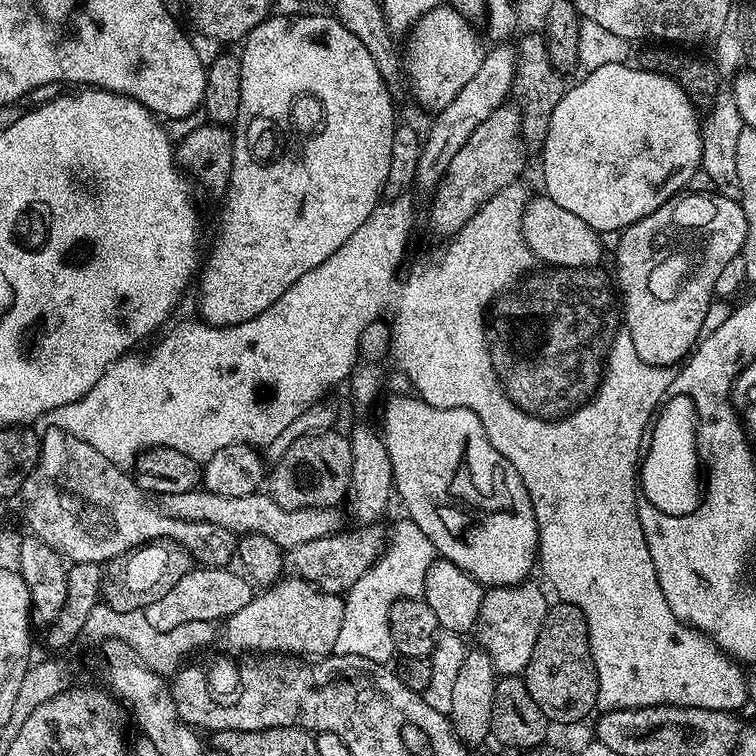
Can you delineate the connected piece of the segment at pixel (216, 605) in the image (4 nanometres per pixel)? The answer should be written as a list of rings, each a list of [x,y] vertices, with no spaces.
[[[193,567],[163,596],[158,602],[150,602],[150,606],[142,609],[146,622],[154,626],[154,630],[174,630],[174,626],[182,626],[182,622],[223,621],[233,616],[242,606],[251,602],[254,595],[253,585],[247,576],[239,571],[231,572],[231,567],[205,568]]]

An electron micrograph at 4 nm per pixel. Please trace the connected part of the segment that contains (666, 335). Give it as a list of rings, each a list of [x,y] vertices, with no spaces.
[[[677,194],[666,201],[654,214],[646,214],[638,222],[619,233],[616,244],[616,280],[618,292],[624,295],[623,327],[638,350],[638,358],[650,366],[671,368],[696,344],[704,332],[708,305],[714,299],[718,274],[730,258],[741,255],[746,242],[746,214],[731,196]]]

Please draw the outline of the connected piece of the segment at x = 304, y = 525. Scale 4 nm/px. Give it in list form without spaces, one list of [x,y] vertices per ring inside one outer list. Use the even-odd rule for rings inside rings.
[[[197,490],[163,497],[162,508],[167,515],[194,522],[210,522],[233,534],[255,534],[270,538],[282,550],[302,546],[302,542],[314,542],[314,538],[335,536],[341,531],[340,508],[299,508],[286,510],[274,502],[271,495],[257,490],[242,498],[226,498],[222,494]],[[264,495],[264,496],[263,496]]]

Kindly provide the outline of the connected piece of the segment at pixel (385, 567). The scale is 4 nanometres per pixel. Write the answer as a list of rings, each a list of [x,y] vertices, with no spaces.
[[[401,518],[386,536],[385,552],[376,564],[358,578],[345,595],[342,625],[333,653],[354,654],[372,662],[388,664],[396,654],[389,634],[390,606],[398,600],[419,599],[424,592],[426,570],[436,559],[436,547],[418,530],[413,520]]]

